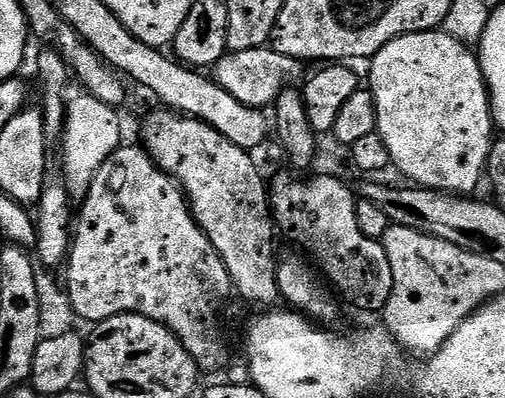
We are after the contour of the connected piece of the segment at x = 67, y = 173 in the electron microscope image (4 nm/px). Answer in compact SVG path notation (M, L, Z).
M84 92L78 94L78 98L70 97L65 107L65 127L61 133L59 145L61 145L62 174L60 177L63 179L65 189L69 192L70 199L74 203L80 204L84 202L87 192L91 188L91 180L95 180L95 172L105 163L107 156L114 154L118 146L122 145L123 138L121 138L121 118L114 107L103 104L103 100L90 94Z

